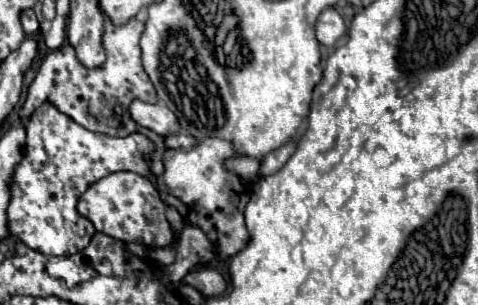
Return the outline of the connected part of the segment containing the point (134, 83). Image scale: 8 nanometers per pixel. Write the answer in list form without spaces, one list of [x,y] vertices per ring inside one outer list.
[[[130,19],[122,27],[106,23],[106,33],[104,33],[106,63],[104,63],[104,67],[98,67],[98,69],[82,67],[70,45],[62,45],[62,47],[50,51],[48,57],[44,59],[44,63],[40,65],[40,71],[38,71],[34,83],[28,89],[28,97],[22,107],[20,119],[26,121],[42,103],[50,101],[52,97],[58,97],[58,109],[90,131],[106,133],[110,137],[126,137],[131,133],[146,135],[156,145],[156,151],[150,153],[146,159],[150,161],[152,173],[160,175],[164,171],[162,155],[166,151],[162,137],[152,133],[150,129],[142,129],[128,115],[128,105],[132,99],[140,99],[146,103],[158,103],[156,91],[154,91],[146,71],[142,69],[142,52],[138,45],[142,31],[144,31],[144,23],[140,23],[136,19]]]

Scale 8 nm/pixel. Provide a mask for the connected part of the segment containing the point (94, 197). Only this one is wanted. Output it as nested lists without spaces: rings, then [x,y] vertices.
[[[112,173],[106,181],[96,181],[78,199],[78,213],[96,225],[96,231],[120,241],[140,241],[146,249],[168,247],[174,243],[174,231],[164,215],[164,203],[148,177],[138,173]]]

